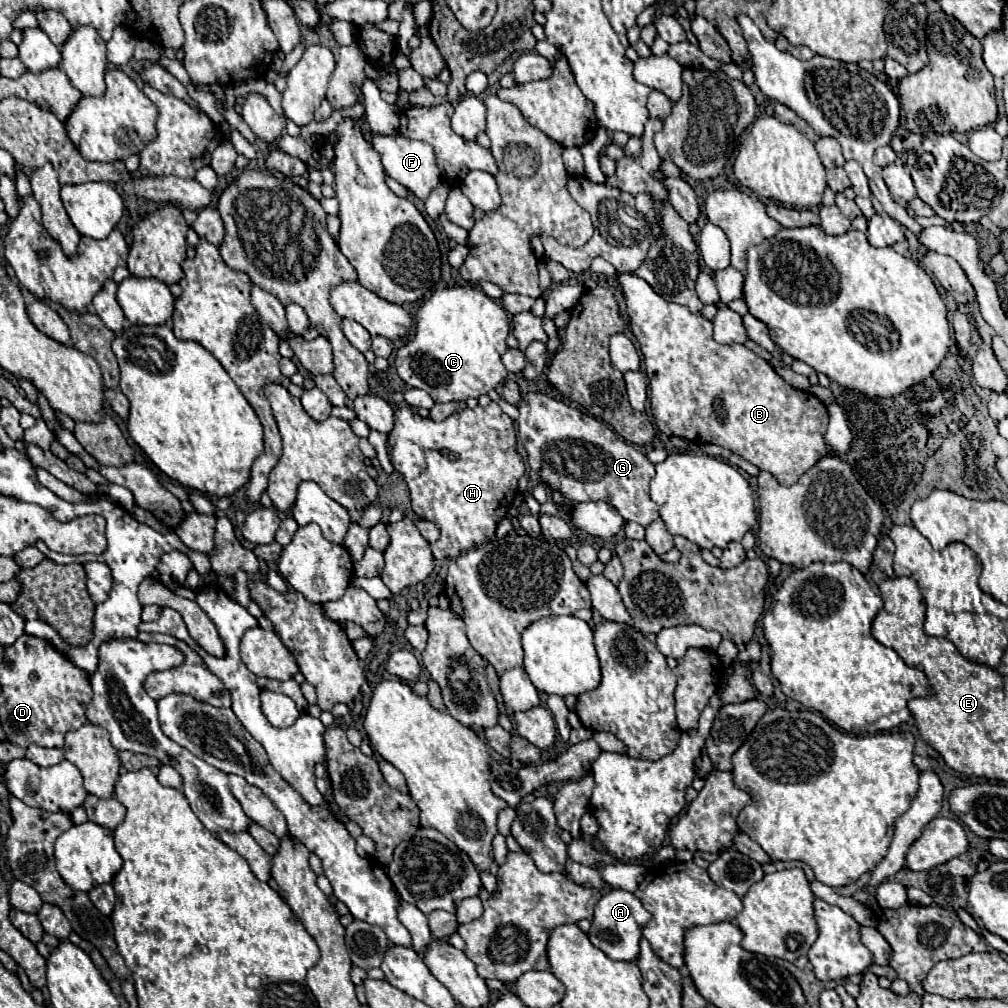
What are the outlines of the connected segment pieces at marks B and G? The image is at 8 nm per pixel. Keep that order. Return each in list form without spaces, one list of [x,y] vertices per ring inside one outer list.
[[[620,272],[618,282],[630,316],[630,328],[640,344],[650,380],[650,408],[660,432],[680,436],[694,444],[718,444],[730,452],[746,458],[760,470],[770,472],[782,486],[792,486],[808,472],[822,456],[830,454],[824,434],[828,430],[828,410],[810,392],[802,392],[786,384],[774,368],[750,352],[742,344],[718,344],[712,338],[712,322],[702,314],[692,314],[686,306],[666,302],[648,282],[636,274]]]
[[[528,392],[518,402],[518,410],[518,442],[528,454],[530,468],[550,490],[560,492],[568,502],[608,502],[626,522],[648,526],[660,518],[658,506],[648,496],[654,466],[614,430],[542,392]]]

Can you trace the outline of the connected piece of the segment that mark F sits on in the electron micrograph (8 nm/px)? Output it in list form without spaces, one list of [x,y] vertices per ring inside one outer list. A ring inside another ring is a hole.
[[[392,134],[392,136],[372,136],[372,146],[380,154],[386,174],[392,176],[402,186],[406,186],[416,198],[426,200],[430,192],[440,186],[440,170],[434,160],[434,150],[426,142],[408,140],[400,134]]]

